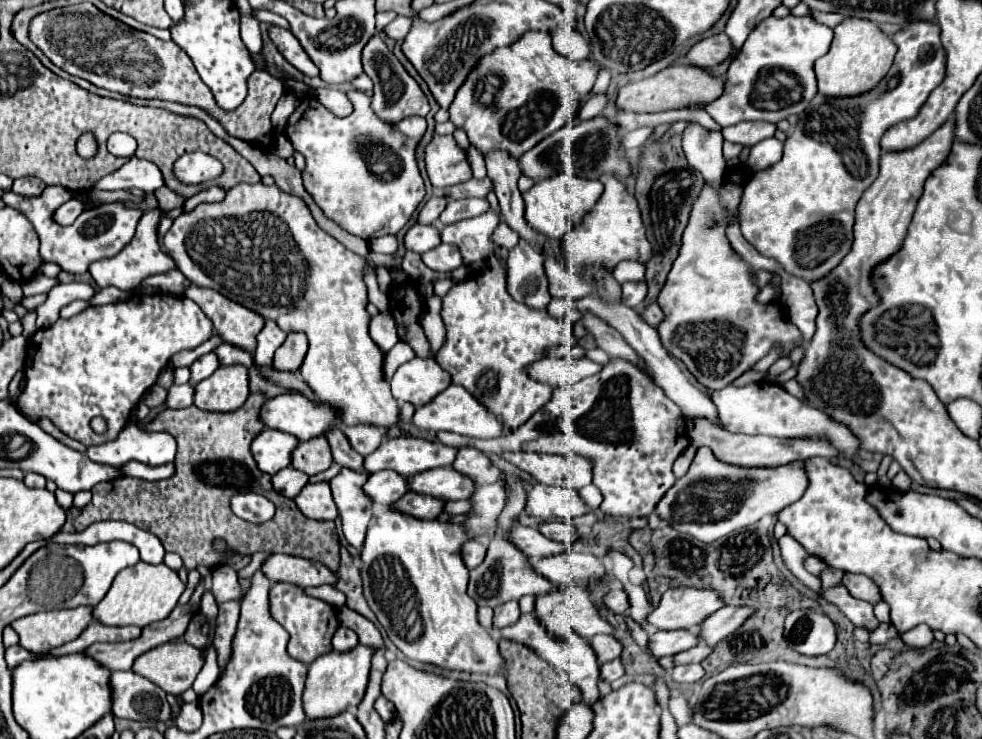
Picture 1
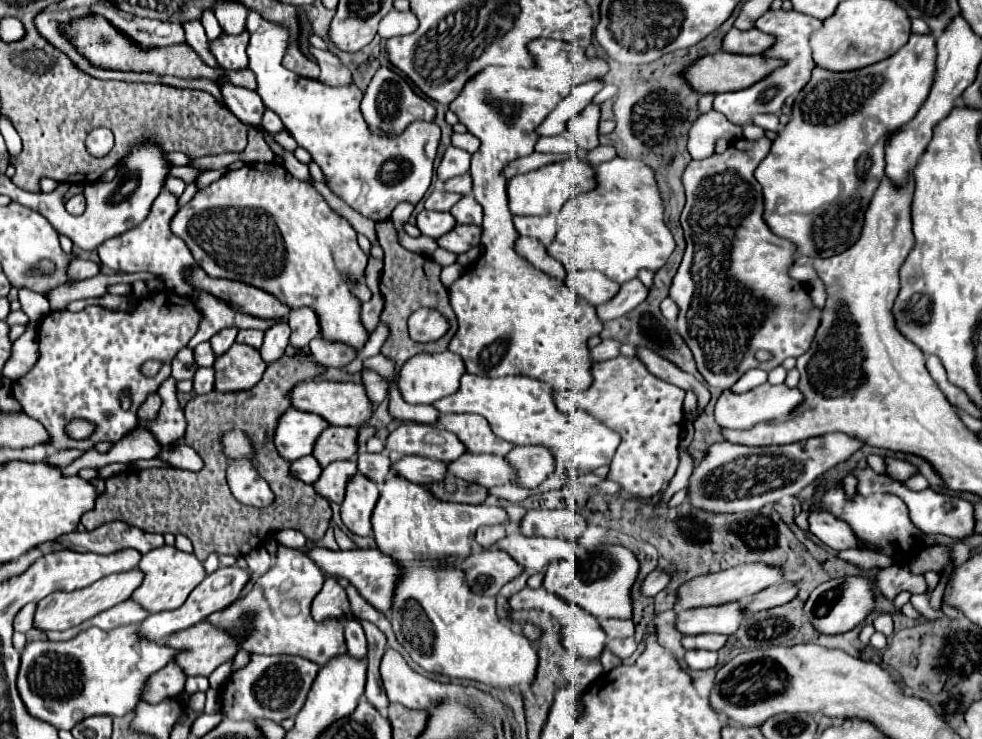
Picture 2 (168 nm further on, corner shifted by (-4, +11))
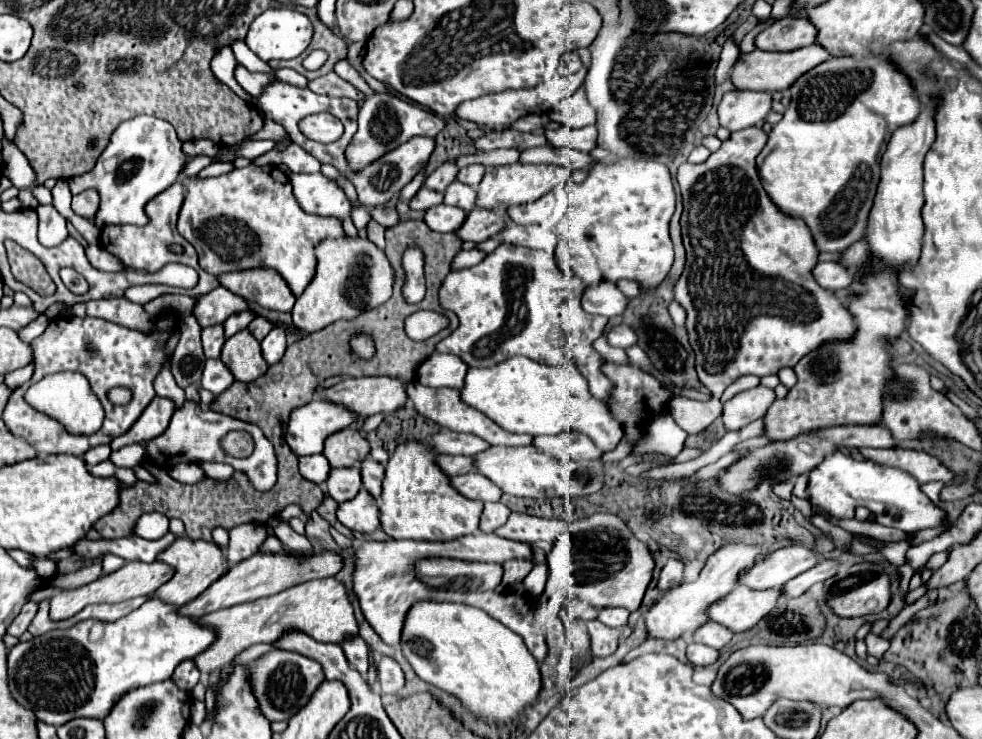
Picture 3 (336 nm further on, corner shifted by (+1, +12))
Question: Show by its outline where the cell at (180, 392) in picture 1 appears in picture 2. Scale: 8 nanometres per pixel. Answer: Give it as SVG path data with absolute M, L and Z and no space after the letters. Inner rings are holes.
M200 367L194 375L194 393L210 393L214 391L214 367Z

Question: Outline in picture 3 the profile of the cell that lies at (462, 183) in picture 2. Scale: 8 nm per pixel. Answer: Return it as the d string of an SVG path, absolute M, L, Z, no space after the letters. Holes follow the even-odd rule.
M471 164L471 166L465 166L465 168L459 170L457 182L467 184L467 186L477 186L477 184L481 182L483 174L485 174L485 166L481 166L481 164Z

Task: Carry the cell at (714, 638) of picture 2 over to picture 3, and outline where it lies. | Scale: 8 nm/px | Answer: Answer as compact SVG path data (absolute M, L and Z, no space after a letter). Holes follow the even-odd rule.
M707 622L707 624L703 624L701 628L695 630L693 642L721 650L731 640L731 636L733 636L733 632L725 630L725 626L717 626L717 622Z

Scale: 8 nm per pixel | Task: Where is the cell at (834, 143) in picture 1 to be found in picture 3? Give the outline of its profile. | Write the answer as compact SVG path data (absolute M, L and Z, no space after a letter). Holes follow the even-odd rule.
M867 56L861 60L829 58L805 72L789 88L791 104L781 122L773 126L767 146L757 156L757 170L773 204L783 214L807 224L819 252L843 252L863 238L879 182L883 146L897 128L911 124L919 114L921 102L913 88L911 78L885 56Z

